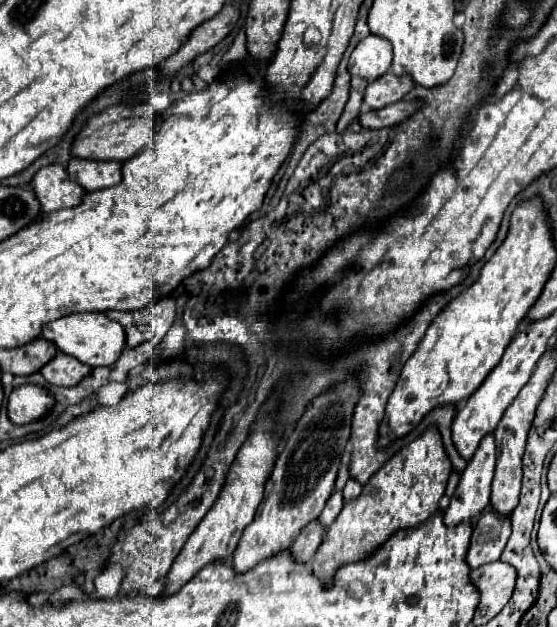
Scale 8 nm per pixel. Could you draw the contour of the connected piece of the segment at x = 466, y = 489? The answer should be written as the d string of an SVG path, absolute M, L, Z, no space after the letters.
M488 433L474 457L468 461L464 473L460 475L460 483L450 499L448 509L444 511L446 525L458 525L466 519L478 521L478 515L490 501L490 483L494 477L494 459L496 459L496 445L492 433Z

